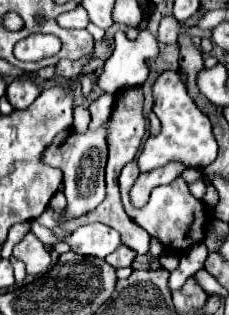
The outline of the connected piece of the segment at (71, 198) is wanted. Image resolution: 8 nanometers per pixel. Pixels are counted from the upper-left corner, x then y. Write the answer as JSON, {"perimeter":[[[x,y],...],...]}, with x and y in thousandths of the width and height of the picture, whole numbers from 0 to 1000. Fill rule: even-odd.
{"perimeter":[[[437,400],[428,413],[384,413],[367,425],[341,425],[332,413],[279,413],[253,425],[227,451],[227,463],[192,483],[192,514],[218,527],[245,527],[279,546],[279,622],[288,622],[288,660],[279,686],[253,686],[227,660],[210,660],[157,705],[245,724],[262,717],[262,698],[288,692],[341,692],[367,686],[376,673],[402,673],[463,622],[463,590],[454,590],[454,527],[463,527],[463,400]]]}

